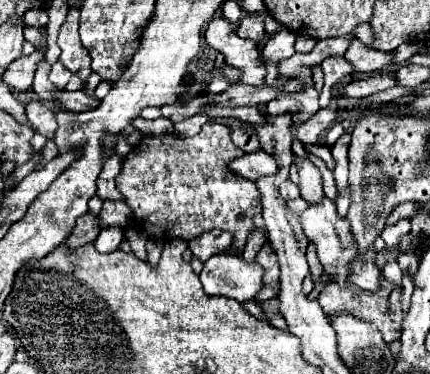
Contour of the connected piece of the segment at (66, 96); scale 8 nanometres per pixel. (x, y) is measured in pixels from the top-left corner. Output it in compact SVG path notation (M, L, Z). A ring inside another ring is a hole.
M56 91L54 93L54 101L66 109L66 111L88 111L88 109L94 109L100 101L94 97L94 95L86 95L84 91Z

